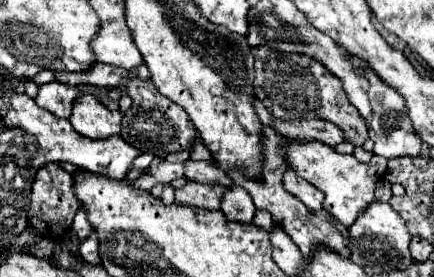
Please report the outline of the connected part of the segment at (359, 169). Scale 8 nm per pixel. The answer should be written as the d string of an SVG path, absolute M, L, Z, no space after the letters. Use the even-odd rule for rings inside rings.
M288 140L284 146L280 146L280 150L284 152L290 170L296 170L298 176L302 176L304 180L308 180L310 184L314 184L316 188L320 188L324 192L324 196L326 196L324 208L342 226L352 226L352 222L360 214L360 210L364 210L364 206L368 206L368 202L374 200L376 182L386 172L386 160L384 158L378 158L378 160L374 158L372 162L362 164L354 156L338 154L332 146L326 146L320 142ZM376 172L378 172L378 178L376 178Z

